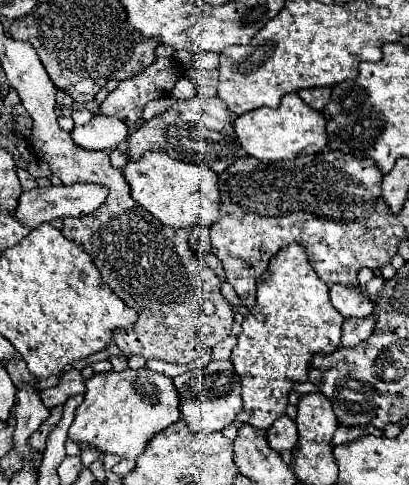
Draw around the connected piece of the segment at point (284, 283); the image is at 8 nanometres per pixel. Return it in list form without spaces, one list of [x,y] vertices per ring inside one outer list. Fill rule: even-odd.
[[[288,244],[278,250],[278,254],[270,260],[268,270],[258,278],[258,294],[256,306],[242,322],[242,334],[238,336],[238,344],[232,350],[232,362],[242,382],[242,404],[244,404],[244,422],[258,430],[268,430],[270,424],[286,412],[288,392],[298,382],[308,382],[310,360],[316,354],[332,354],[340,344],[342,322],[340,314],[332,310],[328,286],[318,278],[314,268],[308,262],[306,250],[300,244]]]

